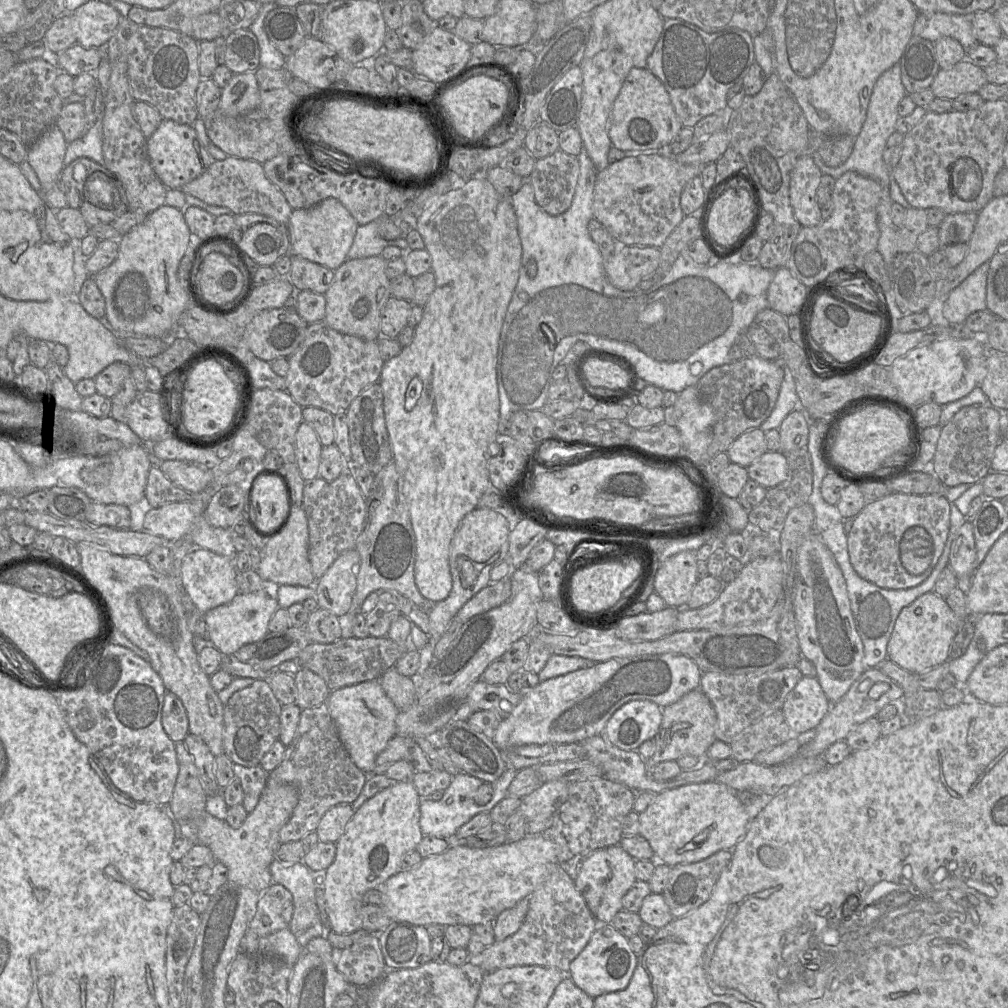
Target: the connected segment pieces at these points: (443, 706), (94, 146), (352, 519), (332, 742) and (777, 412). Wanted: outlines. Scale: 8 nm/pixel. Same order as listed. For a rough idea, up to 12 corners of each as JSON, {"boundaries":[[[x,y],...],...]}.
{"boundaries":[[[538,572],[463,623],[416,675],[396,736],[434,737],[488,666],[537,629]],[[103,111],[81,138],[67,144],[64,167],[81,157],[104,166]],[[348,465],[305,481],[308,558],[318,580],[356,547],[367,499]],[[327,704],[303,709],[269,783],[299,793],[280,844],[352,804],[368,775]],[[782,357],[774,363],[784,375],[774,409],[759,427],[778,429],[799,407],[792,371]]]}

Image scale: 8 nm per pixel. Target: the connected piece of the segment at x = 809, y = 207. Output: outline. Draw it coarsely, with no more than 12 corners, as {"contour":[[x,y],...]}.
{"contour":[[811,153],[791,171],[790,203],[801,226],[823,221],[822,175]]}

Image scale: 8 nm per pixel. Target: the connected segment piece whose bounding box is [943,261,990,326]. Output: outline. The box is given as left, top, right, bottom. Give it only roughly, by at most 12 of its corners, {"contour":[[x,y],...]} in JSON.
{"contour":[[987,261],[943,305],[950,326],[987,309]]}

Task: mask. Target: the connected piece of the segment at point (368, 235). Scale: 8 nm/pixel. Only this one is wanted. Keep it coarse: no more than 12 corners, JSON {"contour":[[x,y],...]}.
{"contour":[[380,220],[358,225],[347,259],[409,250],[406,237],[385,240]]}

